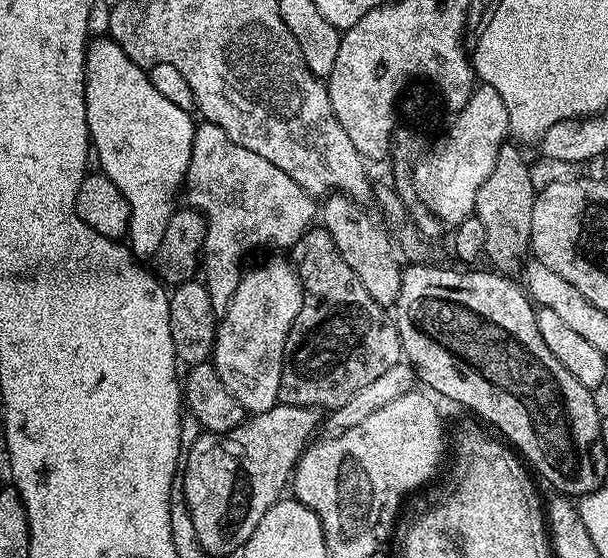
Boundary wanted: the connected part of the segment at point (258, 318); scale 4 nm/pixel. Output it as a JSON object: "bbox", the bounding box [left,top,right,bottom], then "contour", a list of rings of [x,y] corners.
{"bbox":[214,260,302,414],"contour":[[[282,260],[262,264],[239,279],[236,294],[232,294],[226,313],[220,318],[214,339],[214,370],[232,397],[250,414],[263,412],[279,403],[286,339],[302,305],[298,273]]]}

